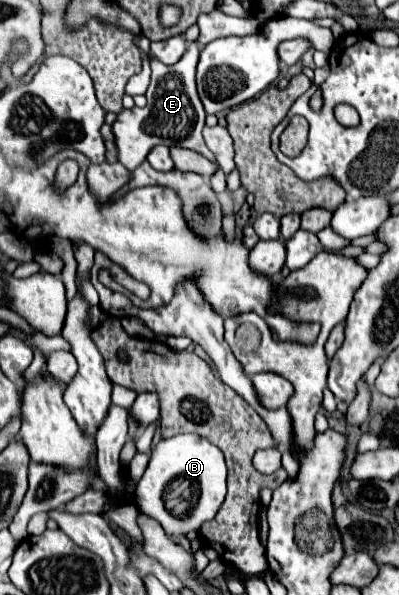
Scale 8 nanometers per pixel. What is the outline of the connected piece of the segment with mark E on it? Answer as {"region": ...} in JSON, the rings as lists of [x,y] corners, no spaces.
{"region":[[[197,40],[189,44],[187,52],[177,64],[163,64],[155,58],[151,58],[151,84],[147,90],[147,106],[145,108],[131,108],[123,110],[117,116],[117,122],[113,124],[113,132],[117,138],[119,148],[119,162],[125,164],[129,170],[135,170],[151,152],[151,148],[165,144],[165,146],[183,146],[189,150],[195,150],[211,160],[215,160],[213,152],[205,146],[203,140],[203,126],[205,126],[205,110],[197,96],[197,84],[195,84],[195,68],[199,60],[199,46]]]}

